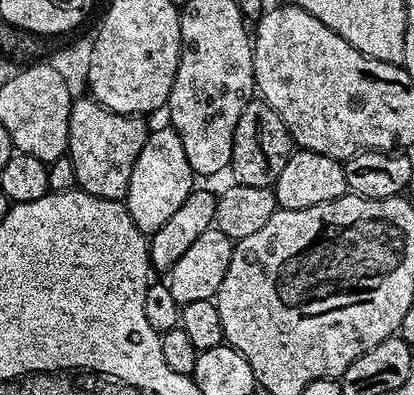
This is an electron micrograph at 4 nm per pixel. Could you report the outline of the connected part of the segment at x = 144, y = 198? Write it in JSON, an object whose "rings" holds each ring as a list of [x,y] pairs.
{"rings":[[[162,126],[162,130],[150,129],[149,139],[143,144],[143,152],[139,152],[135,168],[131,168],[131,180],[123,199],[131,220],[135,220],[135,224],[146,236],[163,228],[163,224],[167,224],[167,219],[183,205],[183,200],[187,200],[195,188],[195,175],[191,164],[187,164],[183,140],[179,140],[172,126]]]}

